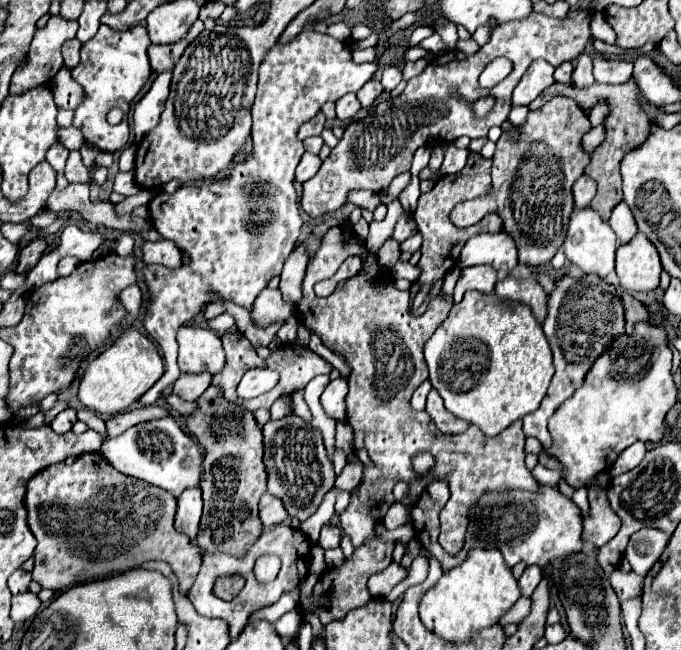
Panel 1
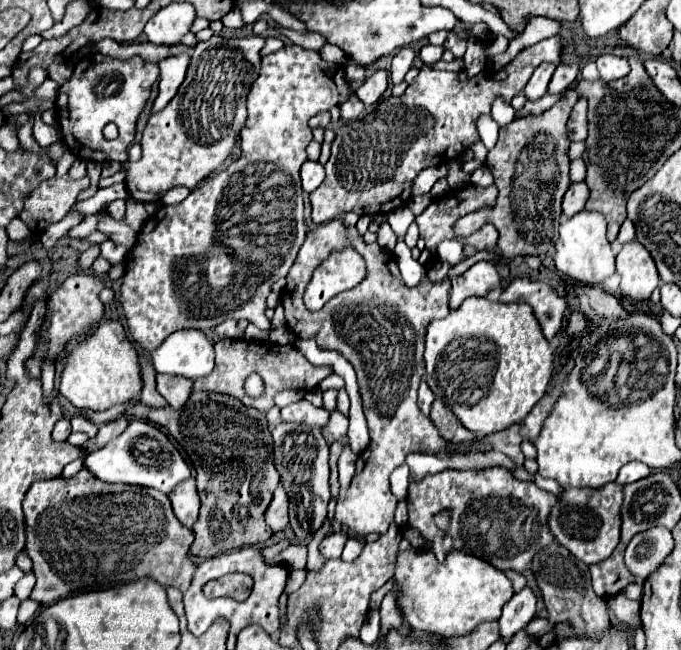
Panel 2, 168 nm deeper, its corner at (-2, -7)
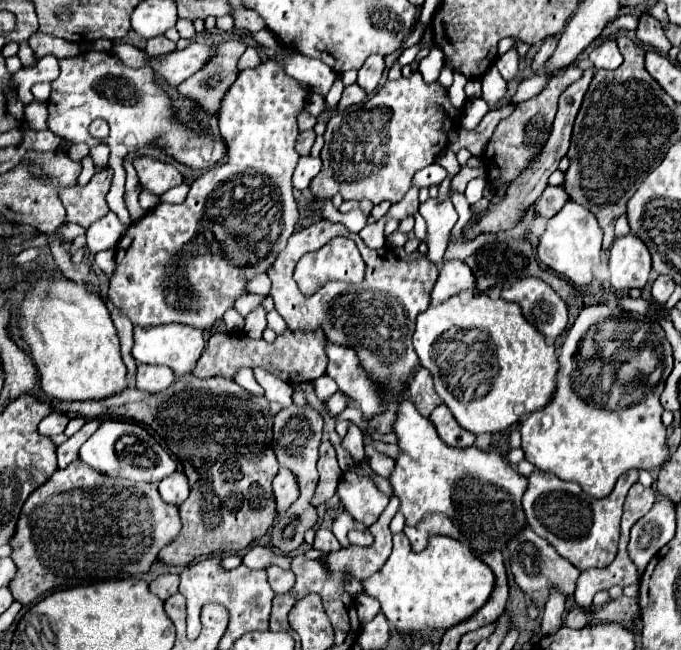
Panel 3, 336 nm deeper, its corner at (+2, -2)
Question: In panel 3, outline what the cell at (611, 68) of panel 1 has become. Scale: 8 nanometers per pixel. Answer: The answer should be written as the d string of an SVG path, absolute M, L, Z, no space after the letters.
M602 40L600 44L594 44L590 48L588 58L592 60L594 68L604 68L604 70L616 70L622 64L622 54L614 40Z

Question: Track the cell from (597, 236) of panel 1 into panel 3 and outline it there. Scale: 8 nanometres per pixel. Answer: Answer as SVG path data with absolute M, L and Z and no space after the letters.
M568 202L554 218L548 220L546 232L538 244L538 258L542 264L562 274L576 286L586 286L592 282L594 268L602 262L602 228L596 216L576 202Z

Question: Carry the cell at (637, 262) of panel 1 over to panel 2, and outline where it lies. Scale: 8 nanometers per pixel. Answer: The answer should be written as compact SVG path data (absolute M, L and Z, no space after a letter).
M630 241L616 255L616 271L622 277L620 293L624 297L646 301L660 285L660 277L650 253L638 241Z

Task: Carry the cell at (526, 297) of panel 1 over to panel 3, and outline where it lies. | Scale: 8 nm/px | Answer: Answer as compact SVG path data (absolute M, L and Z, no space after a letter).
M522 278L510 288L504 288L500 298L518 302L524 318L538 328L548 342L554 342L566 328L566 302L540 278Z

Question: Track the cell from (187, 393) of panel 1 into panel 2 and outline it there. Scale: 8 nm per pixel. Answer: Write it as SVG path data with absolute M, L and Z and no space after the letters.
M156 373L156 391L172 405L174 409L180 409L186 405L190 391L192 391L192 381L178 377L178 375L162 375Z

